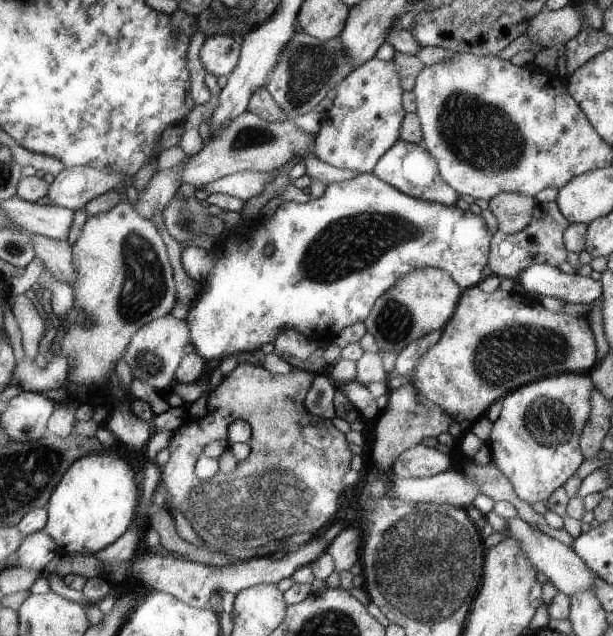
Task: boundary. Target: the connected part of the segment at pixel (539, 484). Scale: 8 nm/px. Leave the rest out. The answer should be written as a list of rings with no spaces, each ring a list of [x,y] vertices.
[[[587,373],[547,376],[508,392],[501,414],[492,423],[487,442],[491,461],[511,480],[515,494],[532,505],[564,486],[576,473],[585,457],[579,438],[592,415],[594,380]]]

